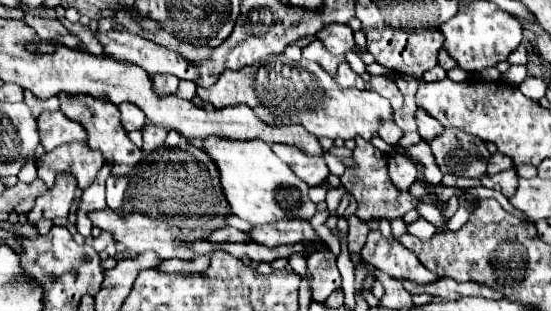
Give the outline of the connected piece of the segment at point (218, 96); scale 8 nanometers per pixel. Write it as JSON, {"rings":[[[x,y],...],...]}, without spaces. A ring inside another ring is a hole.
{"rings":[[[311,60],[283,66],[253,64],[237,72],[225,72],[213,88],[199,88],[197,96],[203,104],[211,104],[215,110],[247,104],[267,124],[301,124],[313,136],[327,136],[331,140],[351,140],[355,136],[371,140],[377,130],[377,120],[393,118],[393,108],[383,96],[369,90],[341,88],[319,64]]]}

